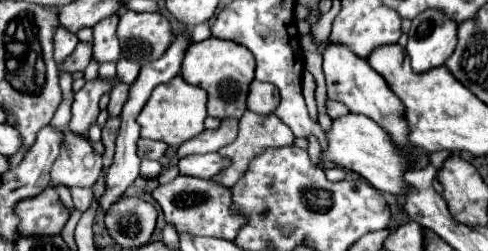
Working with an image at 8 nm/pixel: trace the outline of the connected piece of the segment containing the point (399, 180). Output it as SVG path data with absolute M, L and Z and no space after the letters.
M348 112L346 116L334 120L332 130L328 132L328 152L324 152L324 160L364 176L380 192L406 196L410 190L410 186L404 182L406 170L428 166L430 154L424 150L416 150L416 146L412 144L408 144L406 148L400 148L398 144L392 142L392 136L376 122L372 122L368 116Z

